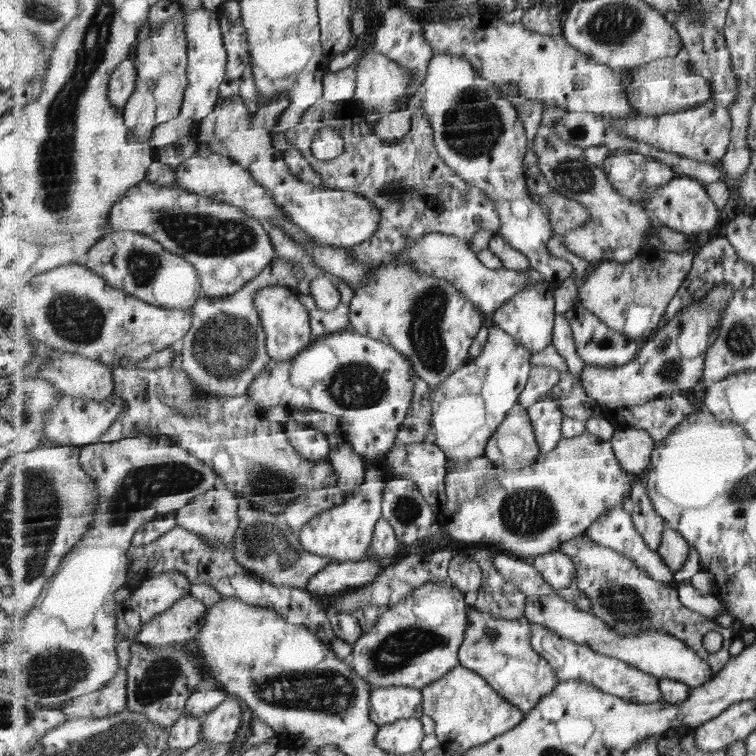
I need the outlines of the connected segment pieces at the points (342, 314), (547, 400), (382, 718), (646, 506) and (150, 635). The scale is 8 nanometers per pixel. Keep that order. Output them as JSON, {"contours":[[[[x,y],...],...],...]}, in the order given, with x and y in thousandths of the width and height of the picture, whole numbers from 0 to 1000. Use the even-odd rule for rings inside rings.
{"contours":[[[[396,389],[396,396],[403,401],[409,411],[414,442],[419,448],[446,438],[463,435],[463,403],[448,401],[442,411],[430,411],[419,406],[417,394],[411,389]]],[[[731,519],[721,521],[713,532],[698,540],[700,550],[705,557],[705,567],[710,578],[710,587],[721,603],[737,593],[737,587],[746,579],[743,573],[745,556],[750,550],[742,541],[742,533],[733,525]]],[[[513,907],[491,915],[491,950],[507,962],[525,952],[557,951],[561,946],[562,917],[552,909]]],[[[851,638],[837,639],[833,675],[841,700],[852,709],[853,717],[865,729],[870,729],[877,714],[880,687],[869,679],[864,661],[856,652]]],[[[258,788],[239,791],[221,811],[192,825],[181,849],[197,857],[222,857],[231,849],[251,849],[272,828],[276,804]]]]}

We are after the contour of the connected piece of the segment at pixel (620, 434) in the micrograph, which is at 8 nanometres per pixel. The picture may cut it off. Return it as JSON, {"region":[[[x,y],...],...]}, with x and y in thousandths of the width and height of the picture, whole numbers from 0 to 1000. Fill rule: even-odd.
{"region":[[[831,563],[815,566],[807,585],[821,616],[835,628],[858,619],[870,586],[857,569]]]}

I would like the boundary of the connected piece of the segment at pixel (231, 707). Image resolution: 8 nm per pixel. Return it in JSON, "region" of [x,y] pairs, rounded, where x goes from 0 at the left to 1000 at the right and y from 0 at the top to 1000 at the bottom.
{"region":[[[303,918],[298,929],[270,947],[269,979],[304,983],[315,974],[313,966],[319,963],[319,952],[321,952],[319,922]]]}

